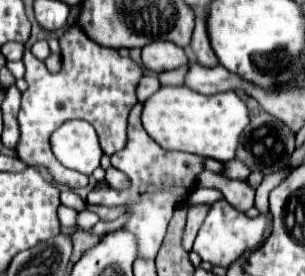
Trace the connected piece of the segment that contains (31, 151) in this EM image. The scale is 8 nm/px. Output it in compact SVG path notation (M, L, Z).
M71 26L59 38L59 44L63 66L57 74L51 74L41 60L37 60L29 50L25 50L23 78L27 82L27 90L23 92L23 102L19 110L21 140L17 146L17 156L27 166L47 168L57 184L69 188L83 188L87 186L85 182L81 182L83 176L79 172L71 172L55 158L49 138L63 122L81 118L97 130L103 152L119 152L123 144L127 144L127 116L137 104L135 82L139 82L139 78L143 76L143 68L137 66L131 58L121 58L117 50L103 48L97 42L89 40L77 26Z

